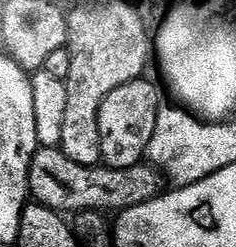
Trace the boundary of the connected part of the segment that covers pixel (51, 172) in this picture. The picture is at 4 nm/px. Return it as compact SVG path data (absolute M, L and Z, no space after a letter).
M40 147L29 165L29 195L34 202L60 213L101 211L122 213L155 199L164 190L165 180L157 168L140 162L127 169L113 169L104 165L86 167L69 161L58 147Z

